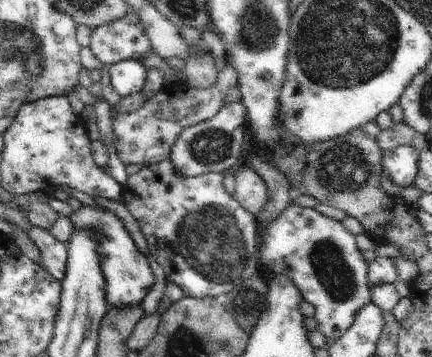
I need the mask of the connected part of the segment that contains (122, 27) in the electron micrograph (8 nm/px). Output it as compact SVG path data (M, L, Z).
M121 18L104 23L90 35L92 53L110 67L121 60L141 60L148 54L154 56L152 43L144 25Z

